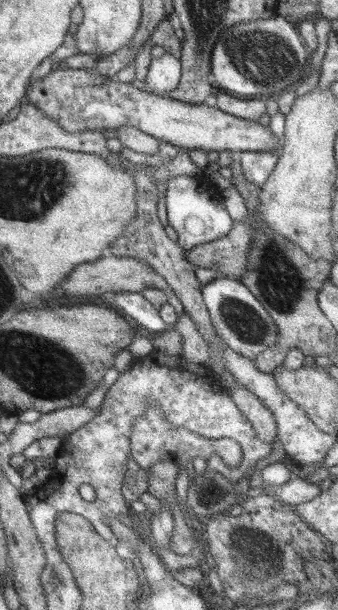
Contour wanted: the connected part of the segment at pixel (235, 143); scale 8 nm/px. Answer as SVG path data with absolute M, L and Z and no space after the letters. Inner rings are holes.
M54 66L41 79L32 79L27 93L29 104L38 107L48 118L55 119L67 132L102 132L132 126L181 150L228 150L236 155L242 151L275 151L279 146L269 127L260 125L258 121L238 118L206 104L187 104L149 93L133 83L118 82L96 69L57 69Z

